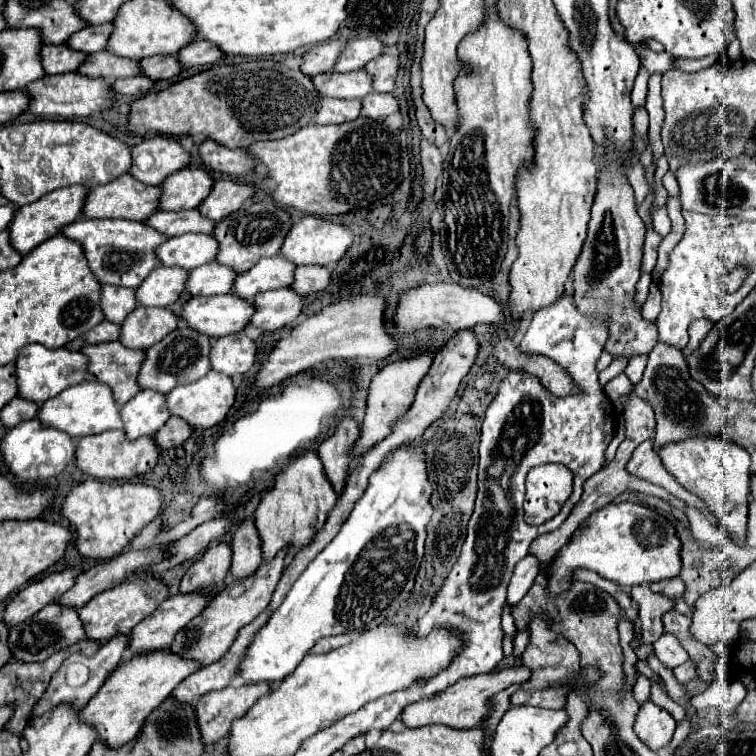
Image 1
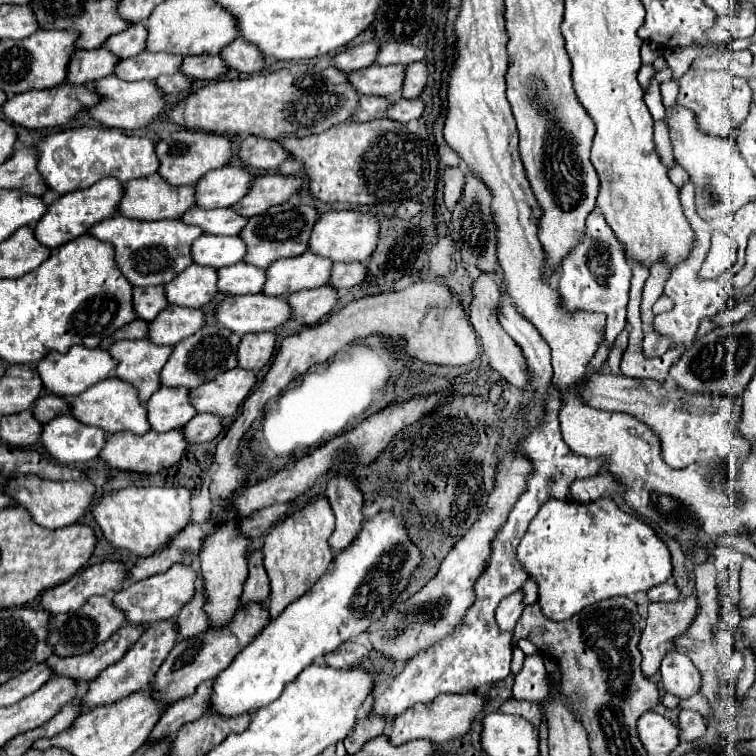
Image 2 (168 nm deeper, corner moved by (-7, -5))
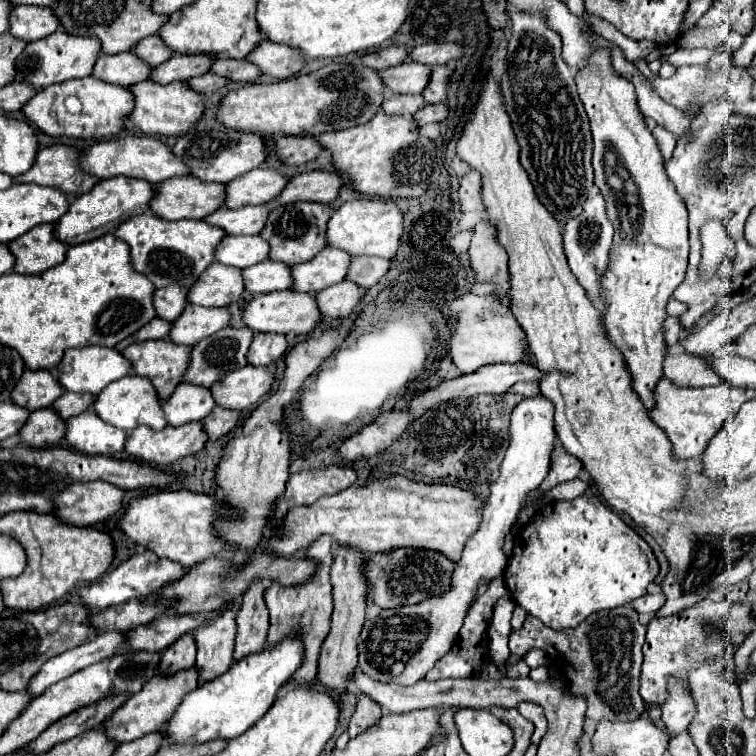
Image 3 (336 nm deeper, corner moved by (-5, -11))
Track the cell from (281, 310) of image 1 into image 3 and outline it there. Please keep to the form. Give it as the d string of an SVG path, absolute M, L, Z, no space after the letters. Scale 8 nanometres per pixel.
M342 280L340 284L320 290L316 294L316 302L318 302L318 308L326 320L344 318L362 302L366 292L368 290L362 288L360 284L354 284L350 280Z

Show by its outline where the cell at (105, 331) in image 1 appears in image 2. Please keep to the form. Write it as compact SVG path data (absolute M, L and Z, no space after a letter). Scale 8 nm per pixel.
M134 320L128 326L122 326L120 330L116 330L114 340L138 340L138 338L146 338L148 332L148 322L144 320Z

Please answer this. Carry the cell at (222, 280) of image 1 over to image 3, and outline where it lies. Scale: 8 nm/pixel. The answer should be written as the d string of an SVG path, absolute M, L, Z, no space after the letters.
M266 260L266 262L254 264L246 270L242 270L242 276L244 276L244 286L250 294L288 290L292 286L290 266L276 262L276 260Z

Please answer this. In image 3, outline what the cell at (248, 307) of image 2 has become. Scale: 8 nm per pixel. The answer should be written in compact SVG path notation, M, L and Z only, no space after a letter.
M280 290L270 294L258 294L254 296L246 310L244 310L244 324L258 332L282 332L282 334L310 334L318 324L322 322L322 314L318 312L314 294L308 292L292 292L292 290Z

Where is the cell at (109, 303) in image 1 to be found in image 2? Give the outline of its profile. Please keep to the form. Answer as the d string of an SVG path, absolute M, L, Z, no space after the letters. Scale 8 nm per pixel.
M164 286L132 288L132 304L134 304L136 318L150 322L168 304L164 300Z

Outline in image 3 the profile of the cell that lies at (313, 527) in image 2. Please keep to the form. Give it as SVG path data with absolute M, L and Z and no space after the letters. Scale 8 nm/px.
M320 536L308 550L306 558L318 560L318 572L316 576L302 586L292 586L284 588L280 584L272 584L266 594L264 602L270 610L270 632L268 632L268 646L274 646L276 642L290 638L290 636L300 636L304 642L304 662L302 666L294 672L294 678L290 682L298 686L312 686L316 682L316 664L318 664L318 654L324 638L330 632L330 616L332 616L332 586L330 586L330 566L332 566L332 540L330 536Z

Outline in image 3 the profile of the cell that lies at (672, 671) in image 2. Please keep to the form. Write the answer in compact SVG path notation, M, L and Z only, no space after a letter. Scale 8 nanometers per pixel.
M670 680L670 698L662 704L662 720L668 736L676 736L690 726L694 718L694 700L690 690L678 680Z

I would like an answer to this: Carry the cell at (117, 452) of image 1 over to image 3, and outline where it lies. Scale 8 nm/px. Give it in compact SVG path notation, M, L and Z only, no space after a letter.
M200 422L168 426L158 432L140 426L128 438L126 452L132 454L132 458L136 460L166 468L188 454L200 452L206 442L208 434Z

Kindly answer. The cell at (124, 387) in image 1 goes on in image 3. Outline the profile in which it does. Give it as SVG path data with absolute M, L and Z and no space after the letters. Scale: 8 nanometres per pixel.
M162 338L130 344L122 354L132 362L134 374L150 378L158 396L166 400L182 382L182 372L186 372L186 364L190 362L190 348Z

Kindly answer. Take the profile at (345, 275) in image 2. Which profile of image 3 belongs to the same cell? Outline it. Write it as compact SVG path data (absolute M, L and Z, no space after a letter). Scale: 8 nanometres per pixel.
M360 256L352 260L350 272L346 278L364 288L372 288L390 270L390 264L392 264L390 260L382 260L374 256Z

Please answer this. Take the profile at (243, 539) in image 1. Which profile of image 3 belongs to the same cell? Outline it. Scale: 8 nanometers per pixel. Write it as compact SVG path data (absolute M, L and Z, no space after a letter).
M254 582L250 590L242 596L242 606L236 616L238 634L234 660L262 652L266 648L268 634L268 608L264 604L264 584Z

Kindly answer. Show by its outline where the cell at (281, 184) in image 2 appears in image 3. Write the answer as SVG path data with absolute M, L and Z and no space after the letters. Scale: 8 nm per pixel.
M336 170L304 172L304 174L294 176L280 196L268 202L268 208L272 210L276 206L284 206L290 202L300 202L300 200L330 204L340 196L340 190L344 188L344 184L346 184L346 178Z

